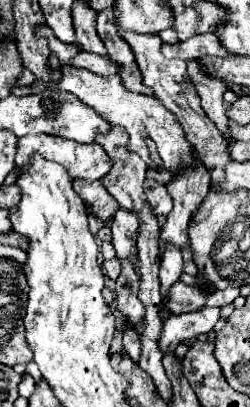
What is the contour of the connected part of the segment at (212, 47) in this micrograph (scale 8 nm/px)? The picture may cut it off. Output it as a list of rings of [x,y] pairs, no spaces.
[[[207,32],[201,36],[193,36],[185,42],[179,42],[175,46],[163,46],[163,52],[169,54],[169,50],[173,50],[173,54],[181,60],[189,60],[189,58],[203,58],[203,56],[231,56],[231,52],[221,44],[221,40],[217,38],[215,32]]]

